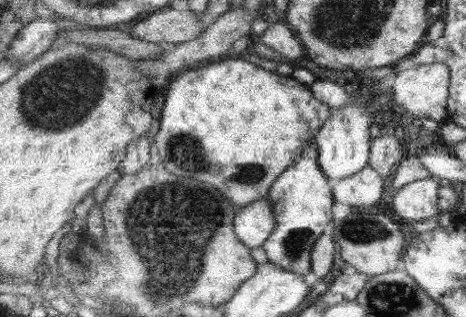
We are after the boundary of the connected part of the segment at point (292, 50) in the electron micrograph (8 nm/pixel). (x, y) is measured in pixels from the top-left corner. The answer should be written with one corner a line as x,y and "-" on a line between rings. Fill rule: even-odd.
269,19
269,27
257,38
263,41
267,46
275,49
275,51
285,54
285,57
296,59
306,54
303,42
295,35
295,31
291,31
287,25
273,25

